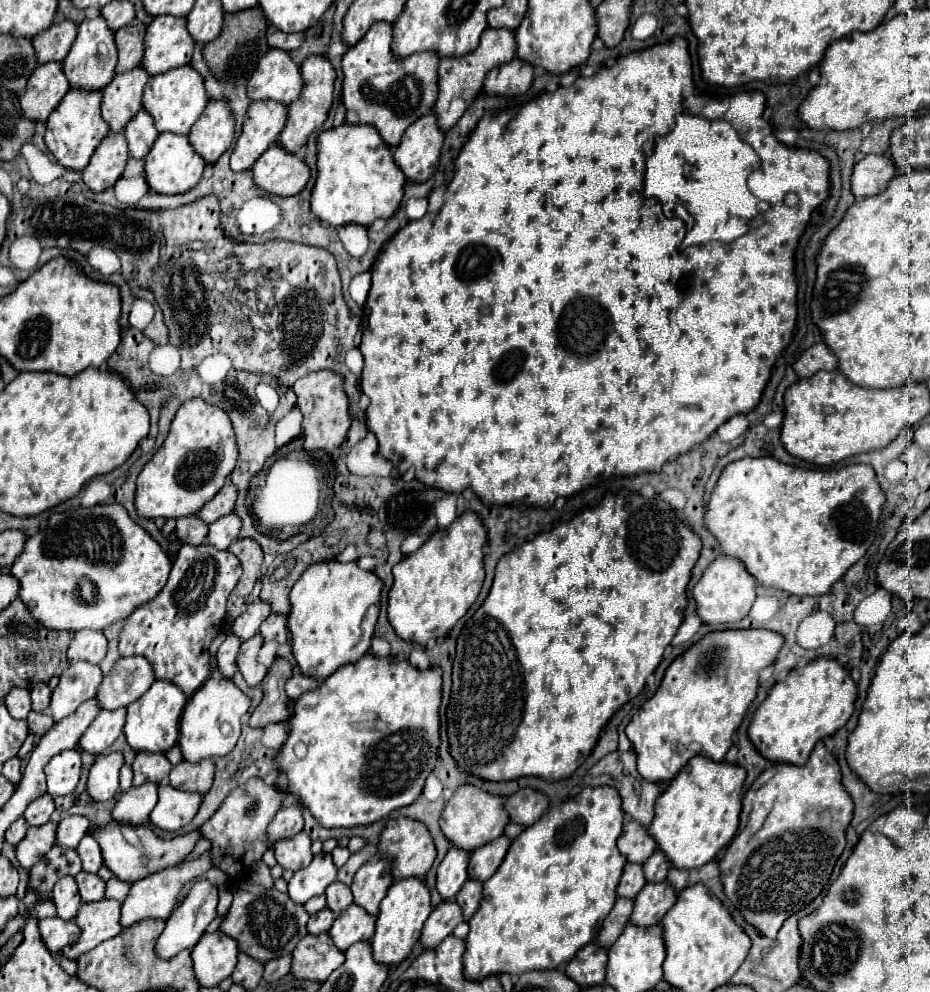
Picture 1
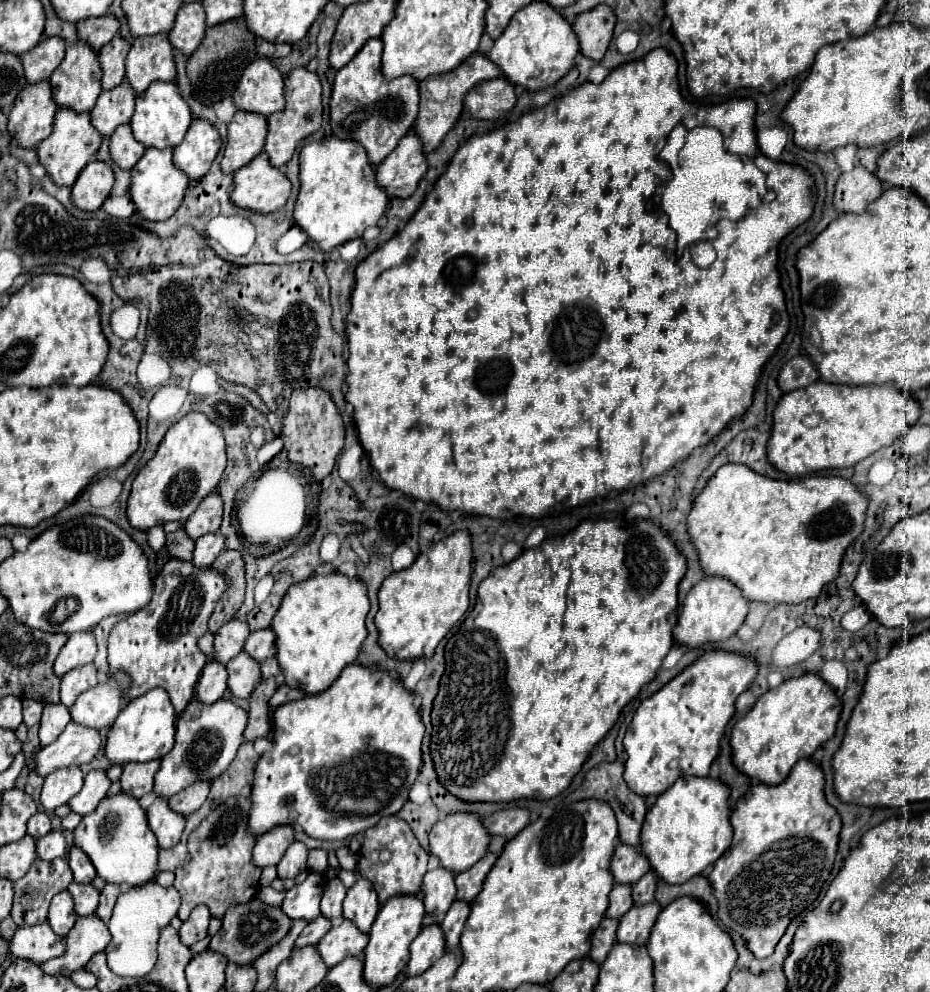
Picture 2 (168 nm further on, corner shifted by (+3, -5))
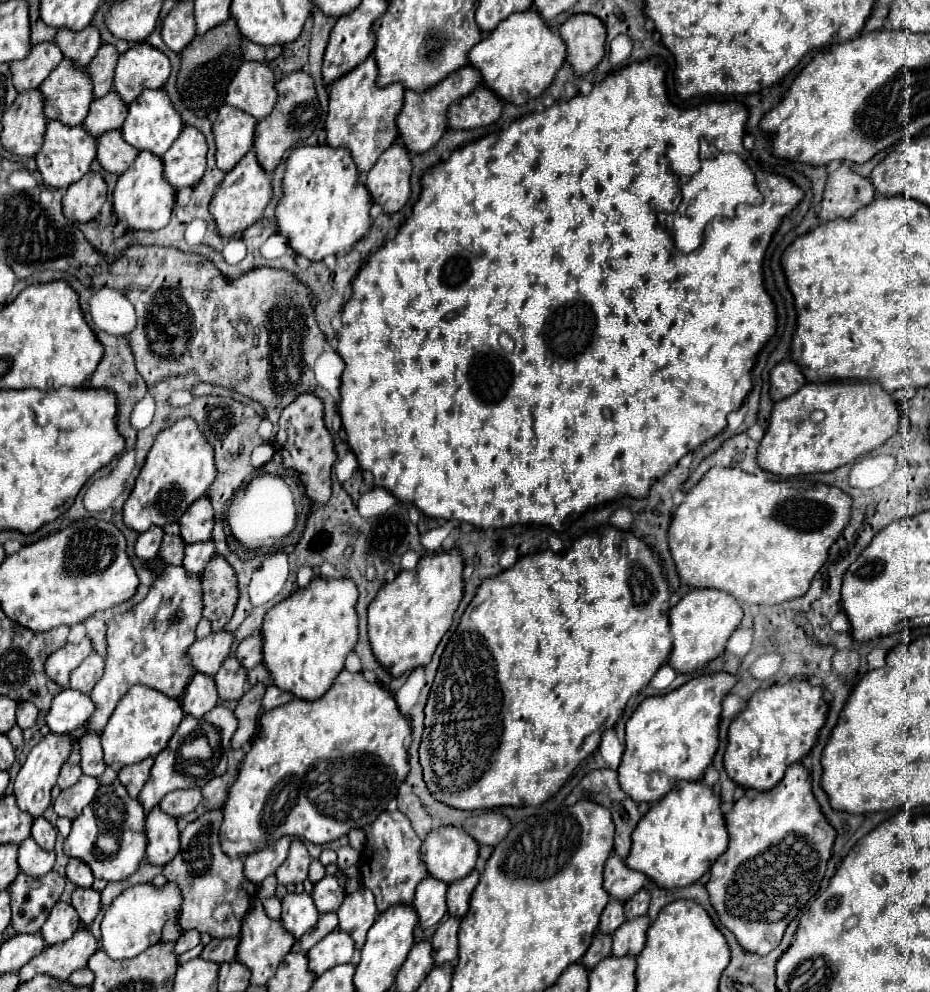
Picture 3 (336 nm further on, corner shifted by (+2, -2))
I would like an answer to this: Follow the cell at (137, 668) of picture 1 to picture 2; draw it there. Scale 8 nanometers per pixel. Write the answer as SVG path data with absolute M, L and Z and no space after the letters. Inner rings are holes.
M118 671L118 675L106 675L96 687L78 695L74 707L70 709L72 721L94 729L112 725L124 709L126 687L130 687L130 679L126 679L122 671Z

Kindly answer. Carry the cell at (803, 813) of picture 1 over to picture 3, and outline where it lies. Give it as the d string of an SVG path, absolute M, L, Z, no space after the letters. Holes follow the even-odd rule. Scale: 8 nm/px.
M801 762L791 764L783 780L771 792L745 790L745 794L733 804L733 810L725 816L725 822L729 832L729 848L713 862L705 888L721 924L735 934L741 948L745 948L745 952L765 956L779 944L787 924L817 894L825 876L827 860L831 858L835 828L825 820L811 792L809 772Z

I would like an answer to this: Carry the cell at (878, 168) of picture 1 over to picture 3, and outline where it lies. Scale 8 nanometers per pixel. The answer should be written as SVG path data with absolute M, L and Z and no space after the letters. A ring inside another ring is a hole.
M841 164L839 170L827 176L819 220L851 218L859 208L867 206L875 198L871 182L853 172L849 164Z

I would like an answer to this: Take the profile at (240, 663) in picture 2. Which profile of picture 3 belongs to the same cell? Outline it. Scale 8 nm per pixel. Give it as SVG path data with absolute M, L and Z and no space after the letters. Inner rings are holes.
M227 658L213 678L221 700L239 700L247 690L247 672L235 658Z

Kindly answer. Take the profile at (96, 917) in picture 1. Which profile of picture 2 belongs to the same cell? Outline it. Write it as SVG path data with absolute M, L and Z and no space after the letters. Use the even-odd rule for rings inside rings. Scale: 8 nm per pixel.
M98 915L78 917L76 925L66 935L68 951L60 957L54 957L42 963L42 971L48 975L70 975L76 969L82 969L94 953L100 953L110 943L108 925L98 919Z

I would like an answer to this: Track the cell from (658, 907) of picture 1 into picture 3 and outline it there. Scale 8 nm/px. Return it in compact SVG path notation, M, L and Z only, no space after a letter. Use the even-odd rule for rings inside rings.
M639 916L637 920L623 922L613 934L613 956L637 956L645 946L645 932L649 928L649 918Z

